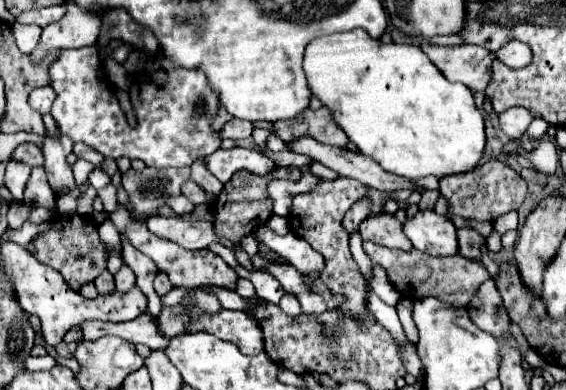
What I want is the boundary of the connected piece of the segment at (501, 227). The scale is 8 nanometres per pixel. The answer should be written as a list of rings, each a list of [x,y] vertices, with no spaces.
[[[510,211],[508,215],[502,215],[498,219],[498,223],[494,221],[494,229],[498,229],[498,233],[506,233],[510,229],[516,229],[518,227],[518,213],[516,211]]]

